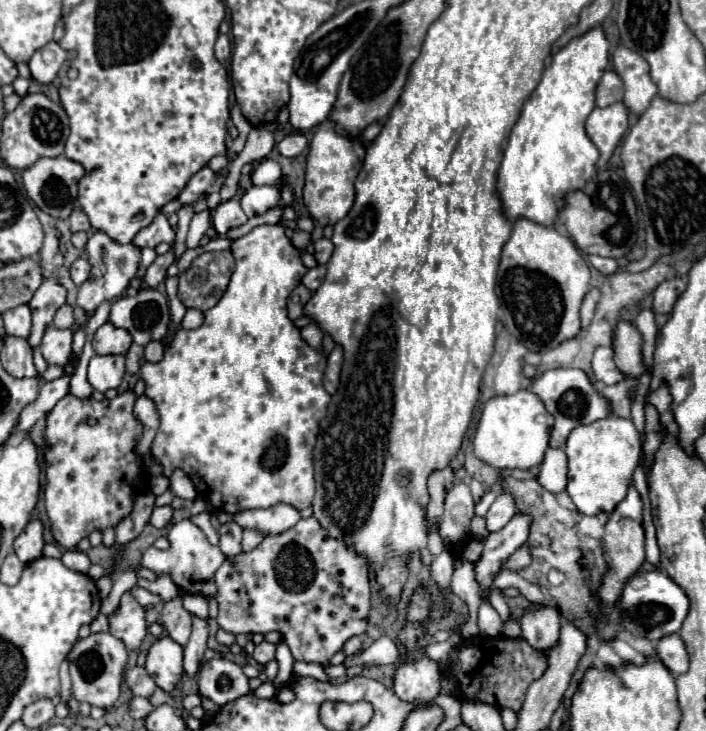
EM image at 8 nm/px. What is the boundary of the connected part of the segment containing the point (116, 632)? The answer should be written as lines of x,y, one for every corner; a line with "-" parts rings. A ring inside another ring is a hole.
130,593
122,595
118,613
110,615
110,633
114,637
120,637
128,649
140,647
146,635
146,619
144,619
144,609

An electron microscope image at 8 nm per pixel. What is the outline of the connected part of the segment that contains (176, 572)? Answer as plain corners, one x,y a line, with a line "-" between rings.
184,519
180,523
174,523
170,525
168,529
168,541
170,541
170,549
168,551
160,551
156,547
148,547
144,553
142,553
142,561
140,565
154,571
154,573
168,573
174,583
186,591
186,593
200,593
204,597
214,597
216,593
216,585
214,585
214,573
216,569
224,563
226,555
208,543
204,531
194,525
190,519

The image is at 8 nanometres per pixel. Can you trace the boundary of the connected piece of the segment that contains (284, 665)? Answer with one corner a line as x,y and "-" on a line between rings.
284,641
278,643
278,651
276,651
276,661
280,665
280,673
290,673
292,671
292,665
294,665
294,659
290,655
290,649

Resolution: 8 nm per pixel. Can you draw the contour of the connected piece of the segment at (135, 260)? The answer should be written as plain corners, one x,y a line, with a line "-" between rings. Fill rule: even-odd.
94,231
92,237
88,239
88,245
86,245
86,255
92,263
92,275
88,281
84,281
80,287
78,287
78,301
76,305
82,307
88,315
94,313
98,309
98,305
102,301
112,301
112,299
118,299
132,277
136,277
138,273
138,265
140,265
140,249
134,245
134,243
128,243
128,245
122,245
118,241
114,241
112,237
108,237
104,231

